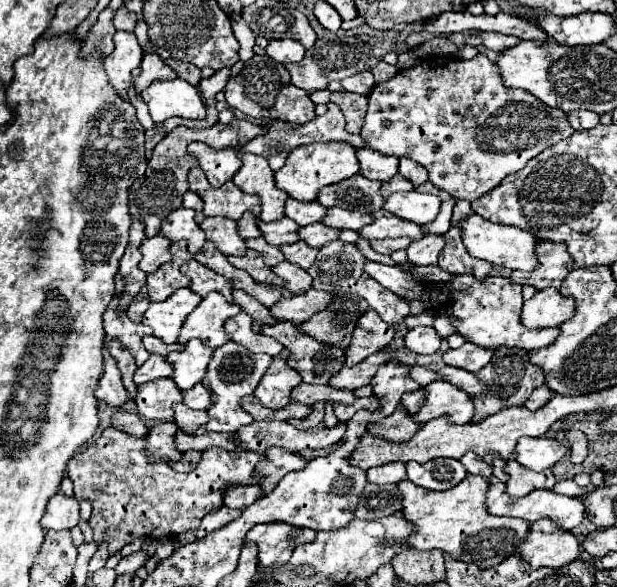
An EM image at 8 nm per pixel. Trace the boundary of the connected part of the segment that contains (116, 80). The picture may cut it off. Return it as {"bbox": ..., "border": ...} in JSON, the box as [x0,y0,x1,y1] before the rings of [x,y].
{"bbox":[103,31,143,101],"border":[[[117,31],[113,41],[115,49],[103,59],[103,69],[107,71],[109,83],[119,93],[119,97],[129,101],[129,89],[133,87],[133,69],[141,65],[143,49],[133,33]]]}

